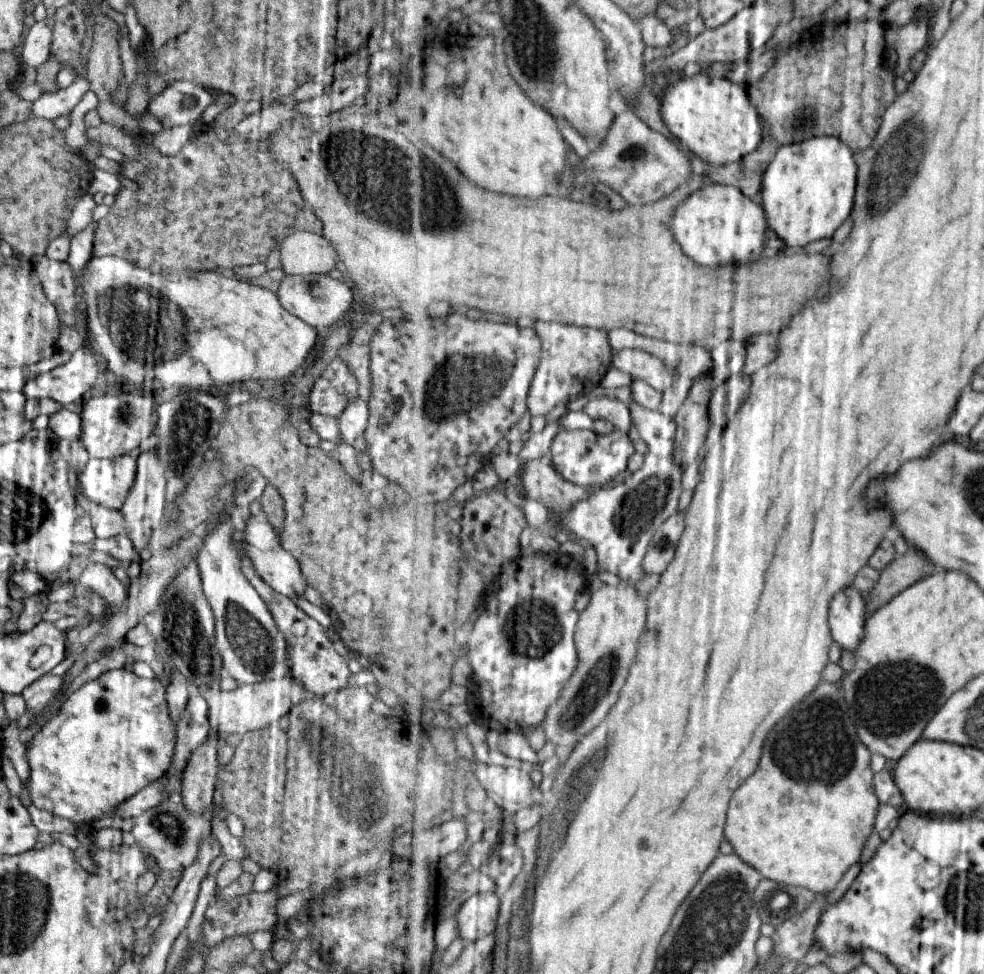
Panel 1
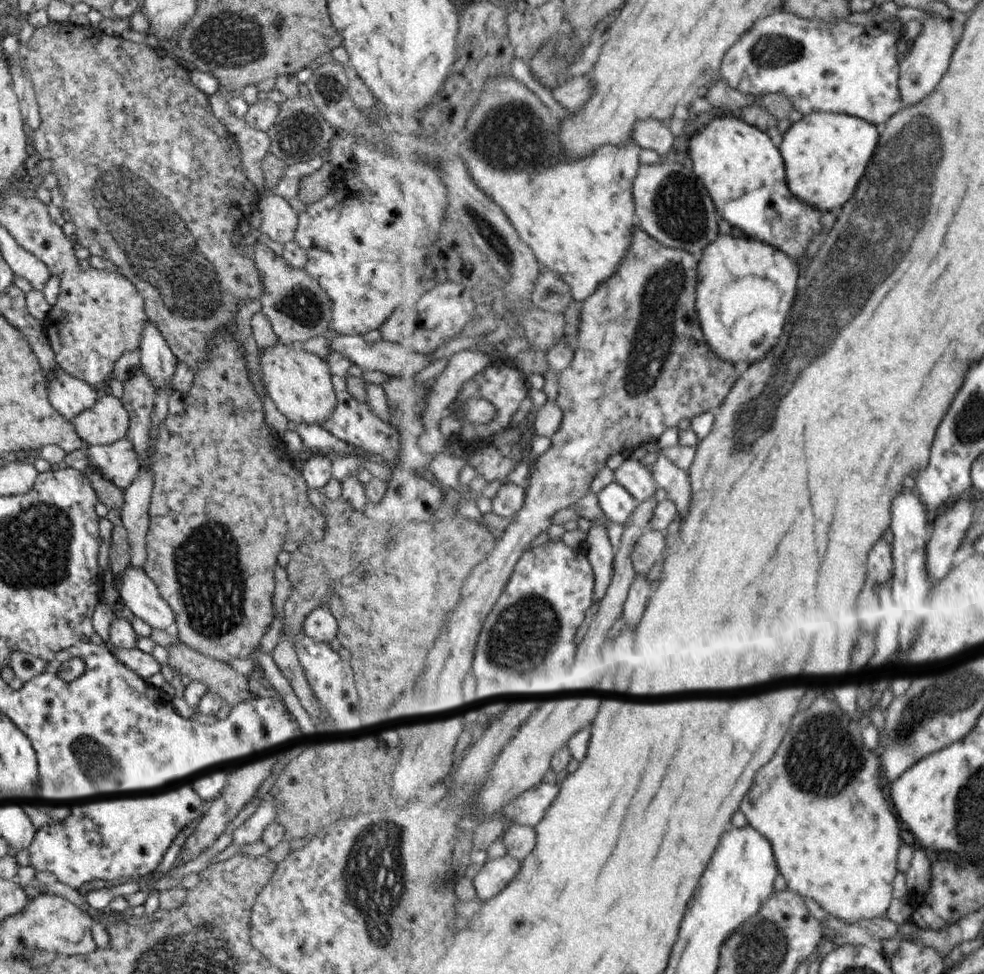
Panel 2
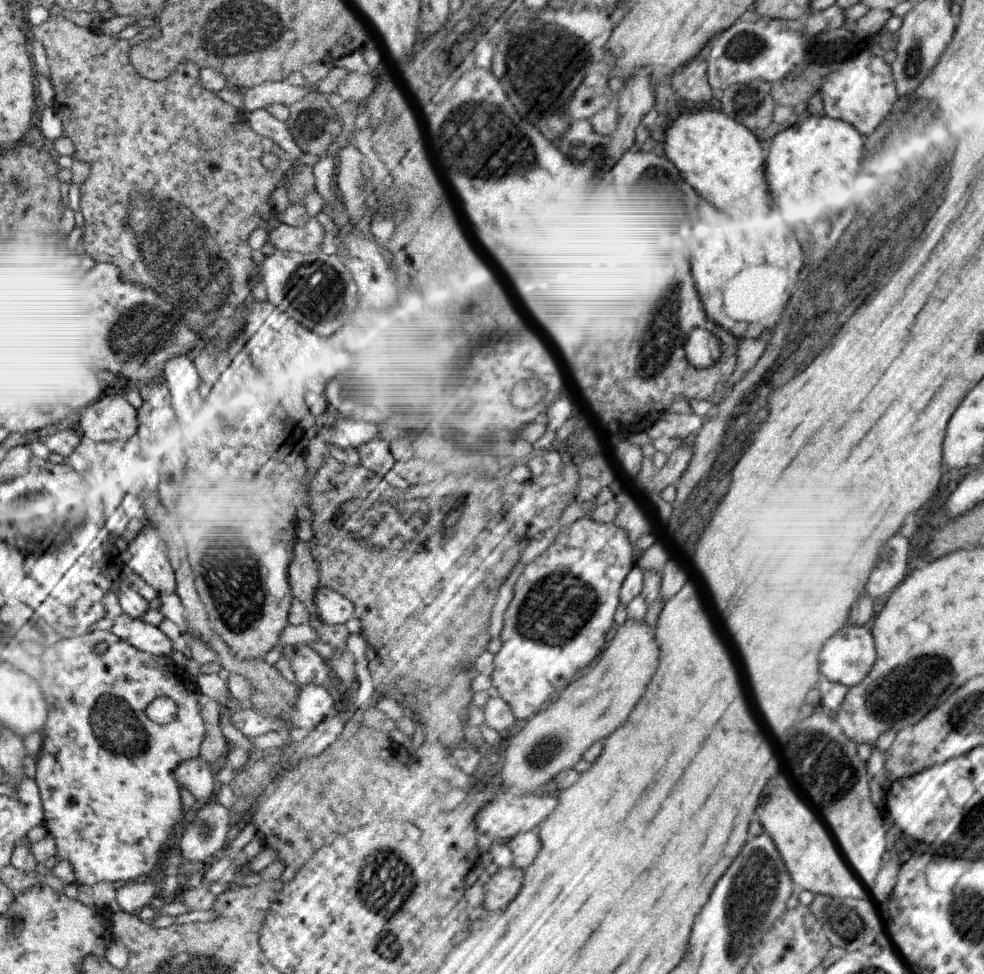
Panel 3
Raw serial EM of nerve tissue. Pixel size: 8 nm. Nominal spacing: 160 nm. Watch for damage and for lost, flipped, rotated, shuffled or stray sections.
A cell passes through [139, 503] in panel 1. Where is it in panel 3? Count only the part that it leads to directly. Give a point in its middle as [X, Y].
[147, 555]

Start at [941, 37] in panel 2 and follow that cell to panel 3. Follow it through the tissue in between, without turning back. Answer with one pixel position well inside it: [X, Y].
[927, 29]

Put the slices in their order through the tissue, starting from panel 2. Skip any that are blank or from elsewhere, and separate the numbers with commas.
2, 3, 1

